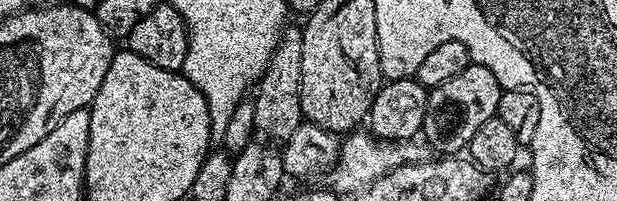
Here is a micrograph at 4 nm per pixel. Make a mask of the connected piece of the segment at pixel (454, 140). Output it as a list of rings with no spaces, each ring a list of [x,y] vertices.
[[[468,64],[461,74],[449,78],[449,82],[441,82],[441,86],[430,89],[422,139],[427,139],[439,154],[462,153],[459,151],[470,145],[473,134],[477,134],[485,122],[496,119],[503,93],[497,78],[493,78],[493,70],[485,70],[483,64]]]

